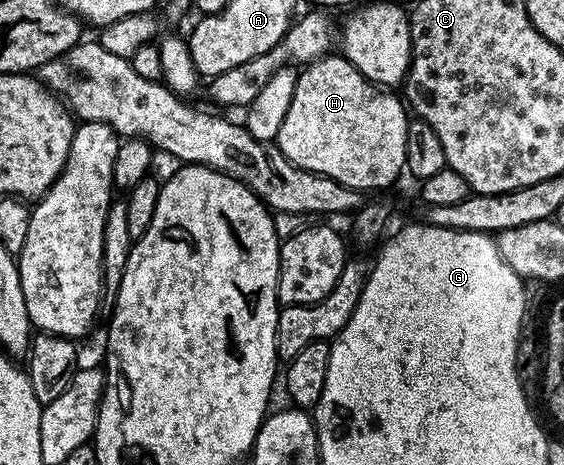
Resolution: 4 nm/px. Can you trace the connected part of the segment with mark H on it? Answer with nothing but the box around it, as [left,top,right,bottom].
[276,55,410,191]

